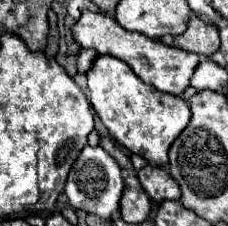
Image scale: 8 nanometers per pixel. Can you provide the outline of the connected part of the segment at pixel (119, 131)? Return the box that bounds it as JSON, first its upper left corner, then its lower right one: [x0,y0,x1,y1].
[87,55,191,165]

